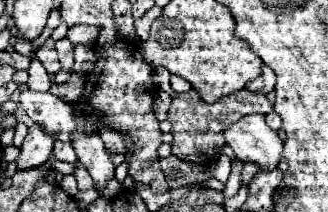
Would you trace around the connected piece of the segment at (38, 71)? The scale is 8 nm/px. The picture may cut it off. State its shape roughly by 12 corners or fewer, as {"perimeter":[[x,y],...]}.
{"perimeter":[[34,57],[28,69],[28,87],[50,89],[50,75]]}

